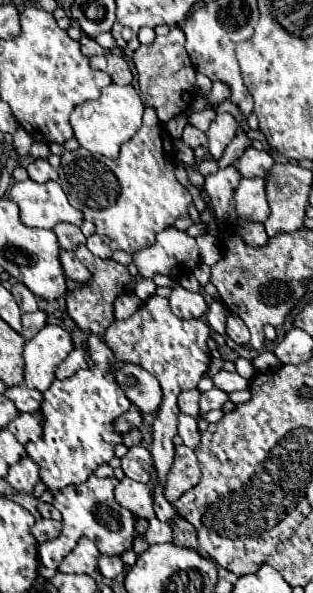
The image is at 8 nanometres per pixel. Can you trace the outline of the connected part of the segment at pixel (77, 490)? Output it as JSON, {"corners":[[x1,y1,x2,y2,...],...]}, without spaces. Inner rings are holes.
{"corners":[[91,475,85,483,69,485,55,495,53,505,63,515,63,529,61,529,61,535,55,541,39,545,39,557,41,557,41,563,45,567,57,569,59,563,63,561,63,557,77,545,79,537,83,537,83,535,89,537,103,555,121,555,123,551,131,549,133,539,135,539,135,529,133,529,135,517,129,509,121,507,115,501,113,489,115,489,117,483,119,481,115,477,97,479,95,475]]}

